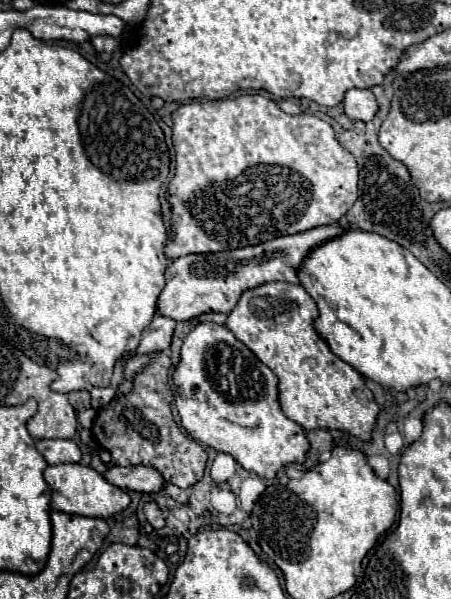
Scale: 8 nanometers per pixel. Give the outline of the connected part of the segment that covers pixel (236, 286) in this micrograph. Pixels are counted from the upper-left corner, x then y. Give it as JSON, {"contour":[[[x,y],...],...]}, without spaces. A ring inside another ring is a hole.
{"contour":[[[332,223],[332,225],[314,227],[296,235],[276,237],[254,247],[180,257],[172,261],[166,269],[166,287],[160,295],[158,311],[162,315],[170,315],[176,321],[186,321],[208,311],[230,313],[236,301],[240,299],[240,293],[246,289],[258,287],[262,283],[272,283],[272,281],[300,283],[296,273],[300,263],[310,255],[310,251],[334,237],[340,237],[344,231],[346,231],[346,225]]]}

